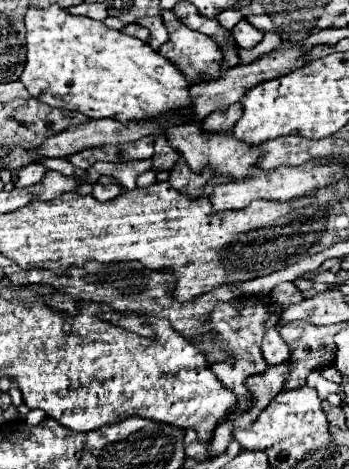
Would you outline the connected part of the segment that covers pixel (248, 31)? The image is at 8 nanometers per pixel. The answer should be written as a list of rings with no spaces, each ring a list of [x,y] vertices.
[[[246,19],[240,21],[240,23],[232,29],[232,35],[234,35],[238,47],[242,47],[242,49],[252,49],[252,47],[256,47],[256,45],[262,41],[262,37],[264,37],[264,33],[258,31],[256,27],[252,27]]]

